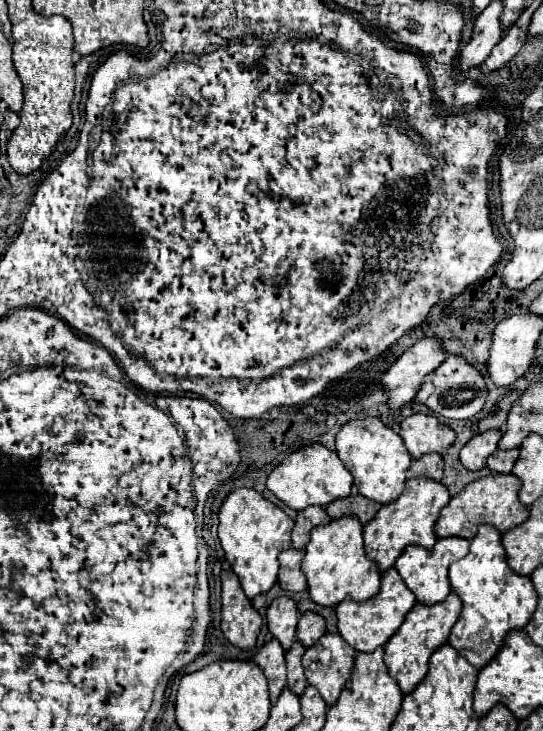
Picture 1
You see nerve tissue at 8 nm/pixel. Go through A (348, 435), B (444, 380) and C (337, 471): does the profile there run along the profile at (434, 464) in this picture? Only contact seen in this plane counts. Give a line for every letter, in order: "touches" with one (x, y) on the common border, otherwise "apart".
A: touches (407, 469)
B: apart
C: apart

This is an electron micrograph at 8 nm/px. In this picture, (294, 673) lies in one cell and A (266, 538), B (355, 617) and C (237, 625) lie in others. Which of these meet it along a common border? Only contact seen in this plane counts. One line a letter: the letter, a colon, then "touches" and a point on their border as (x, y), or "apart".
A: apart
B: apart
C: apart

